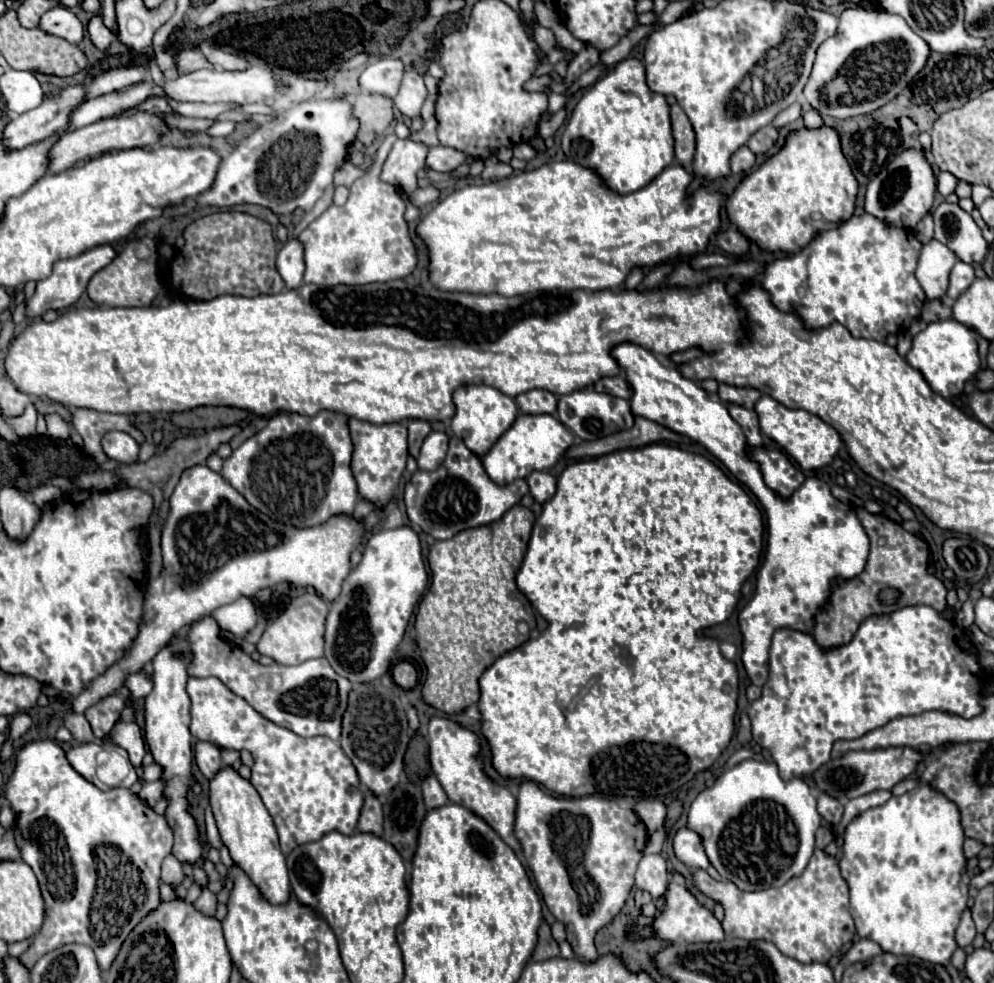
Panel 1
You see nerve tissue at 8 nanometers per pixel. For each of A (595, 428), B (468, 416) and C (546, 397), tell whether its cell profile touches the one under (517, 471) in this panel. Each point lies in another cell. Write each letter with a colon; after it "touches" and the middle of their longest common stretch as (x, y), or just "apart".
A: touches (566, 427)
B: touches (501, 434)
C: touches (538, 413)

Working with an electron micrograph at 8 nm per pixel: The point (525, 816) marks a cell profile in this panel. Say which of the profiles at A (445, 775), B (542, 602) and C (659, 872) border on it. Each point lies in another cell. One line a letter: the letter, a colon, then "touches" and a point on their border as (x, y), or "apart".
A: touches (514, 831)
B: touches (564, 795)
C: touches (635, 870)

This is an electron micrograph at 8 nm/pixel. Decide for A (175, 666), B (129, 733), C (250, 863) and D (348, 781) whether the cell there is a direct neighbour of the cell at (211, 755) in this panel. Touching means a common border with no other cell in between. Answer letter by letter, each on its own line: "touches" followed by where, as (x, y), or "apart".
A: touches (192, 750)
B: apart
C: touches (215, 774)
D: touches (208, 741)

